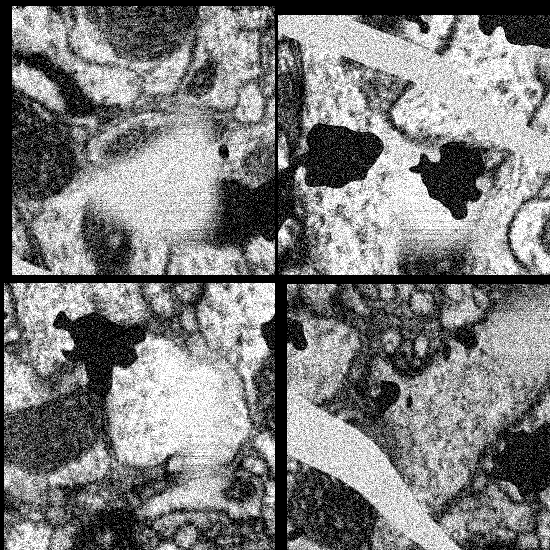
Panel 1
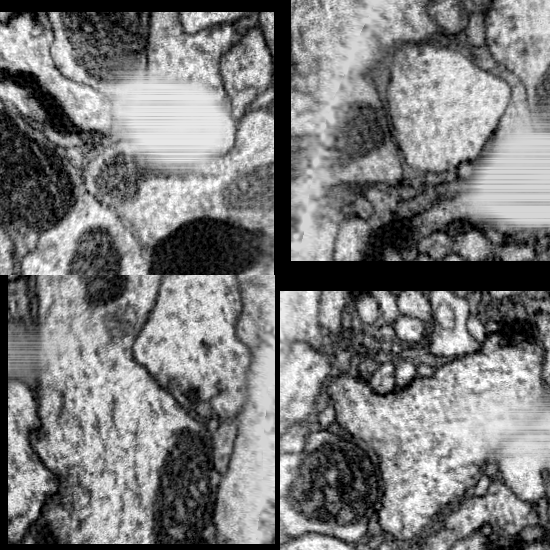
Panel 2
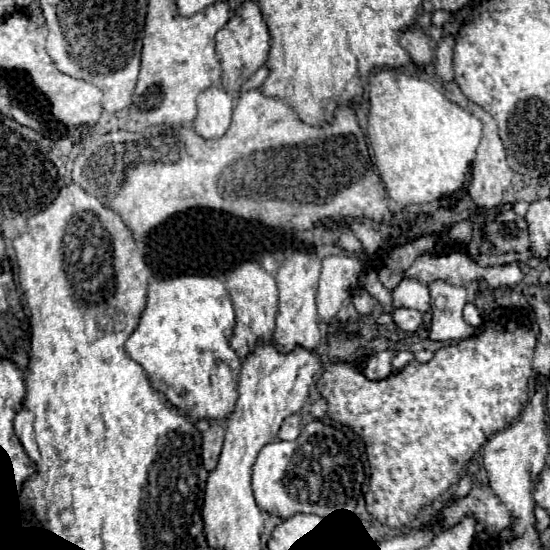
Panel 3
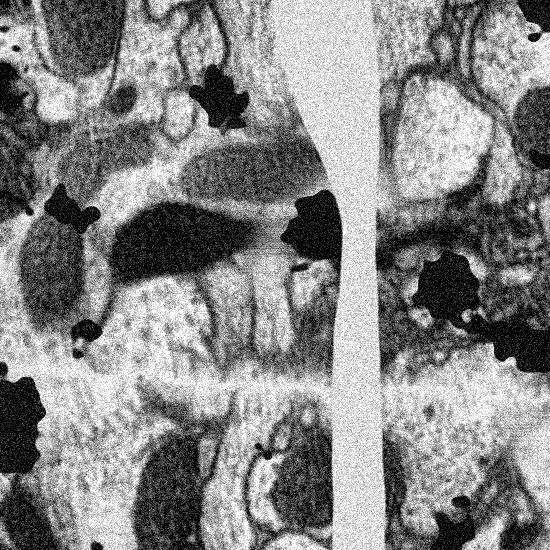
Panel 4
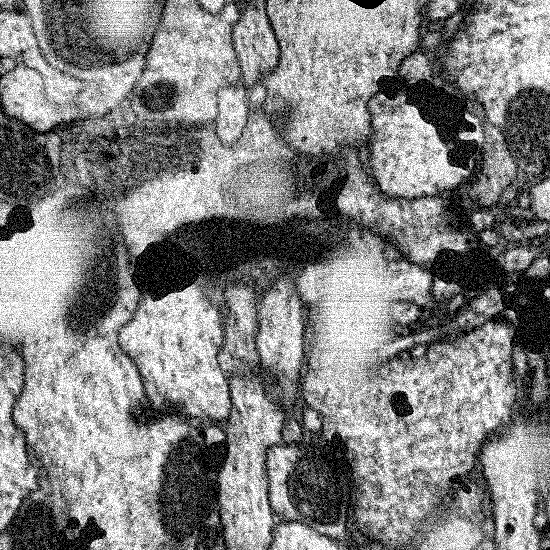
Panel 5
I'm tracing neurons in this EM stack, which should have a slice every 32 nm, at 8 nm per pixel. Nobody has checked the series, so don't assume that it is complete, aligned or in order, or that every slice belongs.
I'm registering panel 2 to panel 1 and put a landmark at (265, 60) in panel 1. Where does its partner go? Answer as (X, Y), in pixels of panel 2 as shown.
(229, 82)

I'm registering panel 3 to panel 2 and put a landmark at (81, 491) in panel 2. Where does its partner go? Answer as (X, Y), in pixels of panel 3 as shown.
(62, 481)

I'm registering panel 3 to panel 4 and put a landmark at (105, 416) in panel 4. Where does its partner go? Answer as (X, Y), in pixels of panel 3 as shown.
(118, 415)

